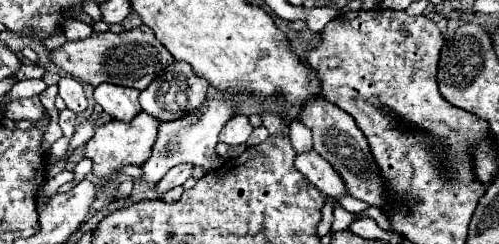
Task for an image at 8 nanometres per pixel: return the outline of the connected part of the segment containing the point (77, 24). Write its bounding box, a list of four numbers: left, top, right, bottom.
[65,21,93,41]

